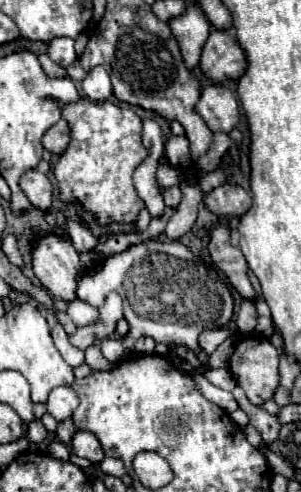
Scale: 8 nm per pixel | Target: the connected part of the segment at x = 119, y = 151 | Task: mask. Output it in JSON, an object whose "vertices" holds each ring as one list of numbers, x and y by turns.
{"vertices":[[81,98,79,102,63,104,61,116,67,120,71,128,71,142,65,152,59,156,57,164,53,166,53,176,57,180,59,198,65,204,79,202,87,212,91,212,101,226,107,224,133,224,143,210,143,200,139,198,133,186,133,172,135,168,149,156,145,146,141,144,141,118,131,110,123,108,115,102,93,102,89,98]]}

